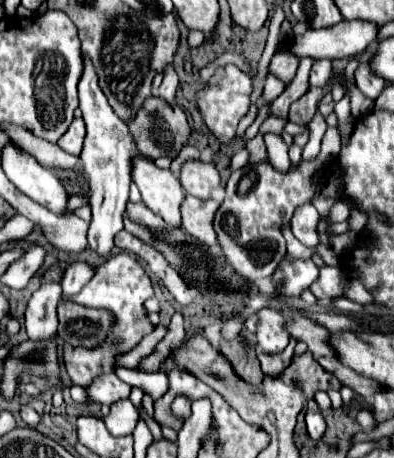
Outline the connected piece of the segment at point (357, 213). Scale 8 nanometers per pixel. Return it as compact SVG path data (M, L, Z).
M355 206L351 208L351 216L349 216L349 222L351 222L351 230L355 232L361 232L367 224L367 214L363 210L357 210Z

